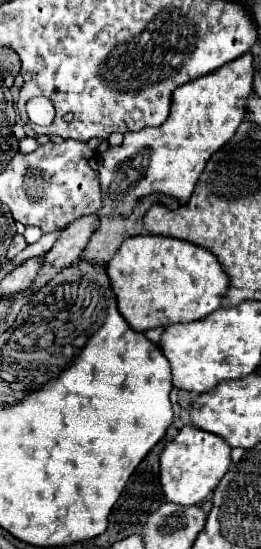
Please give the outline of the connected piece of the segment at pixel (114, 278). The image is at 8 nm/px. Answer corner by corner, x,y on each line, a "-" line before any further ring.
150,233
126,239
106,271
118,299
118,309
136,331
198,321
220,309
230,287
230,277
212,251
184,239

